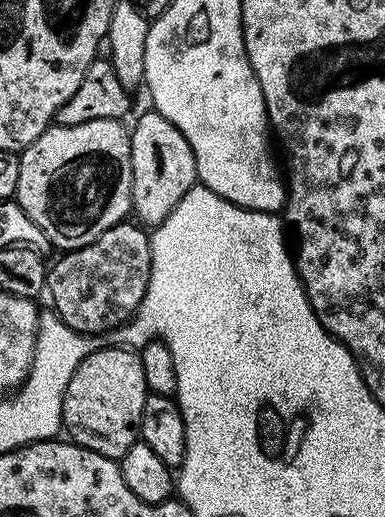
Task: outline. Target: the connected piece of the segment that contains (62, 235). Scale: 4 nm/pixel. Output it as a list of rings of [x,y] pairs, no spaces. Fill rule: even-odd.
[[[96,120],[66,128],[51,126],[20,153],[16,203],[21,205],[35,226],[42,228],[54,249],[68,250],[87,246],[95,242],[99,234],[111,230],[111,226],[122,223],[130,215],[133,195],[129,133],[130,129],[120,120]]]

